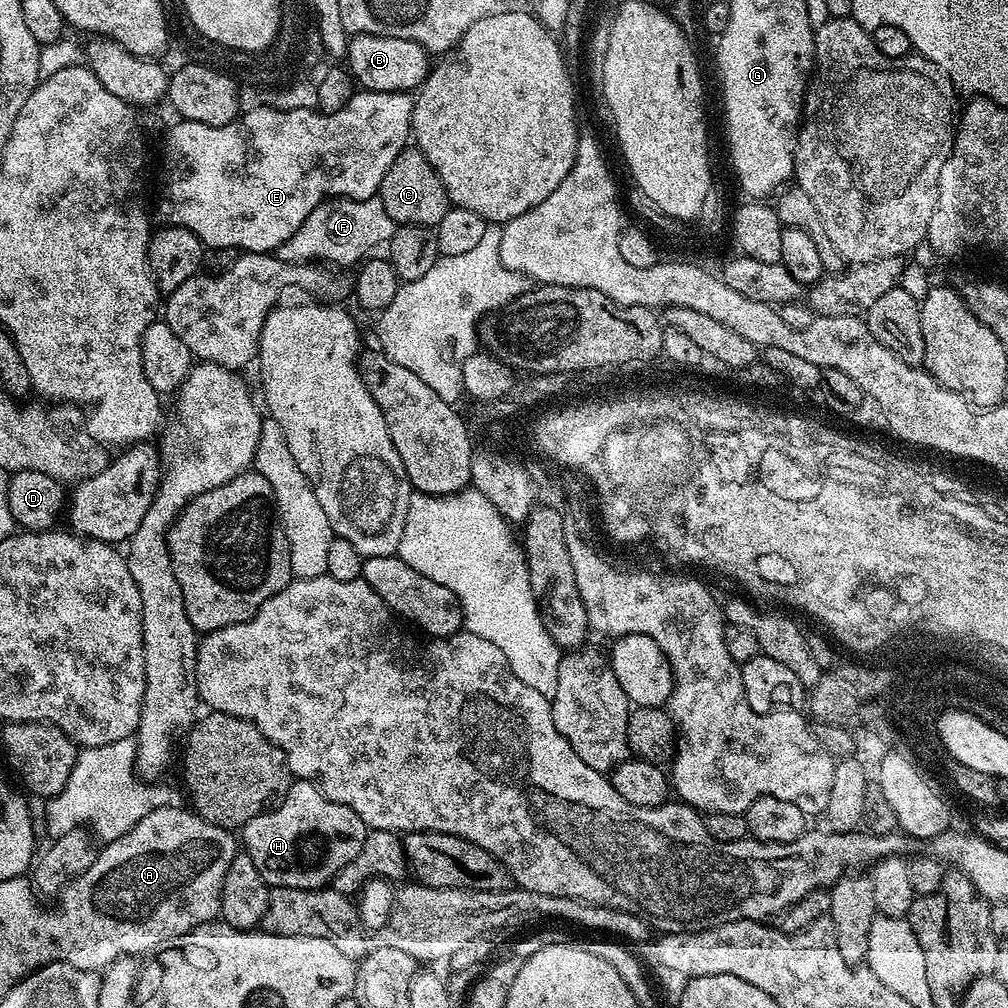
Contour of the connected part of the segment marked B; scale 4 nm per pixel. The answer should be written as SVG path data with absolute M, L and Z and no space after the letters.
M361 32L348 41L346 68L353 81L369 92L407 92L419 89L430 71L430 56L418 42Z

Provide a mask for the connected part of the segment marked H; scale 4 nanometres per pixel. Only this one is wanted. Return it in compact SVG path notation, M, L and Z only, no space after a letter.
M296 778L281 804L244 824L242 848L273 889L326 888L346 862L354 862L369 831L354 810L326 798L311 780Z

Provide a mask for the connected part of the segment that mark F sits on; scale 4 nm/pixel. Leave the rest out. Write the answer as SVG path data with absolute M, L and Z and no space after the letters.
M378 196L364 200L352 200L344 197L330 198L310 212L303 224L276 250L281 263L319 261L337 266L359 263L372 248L385 245L392 239L396 225L385 210Z

